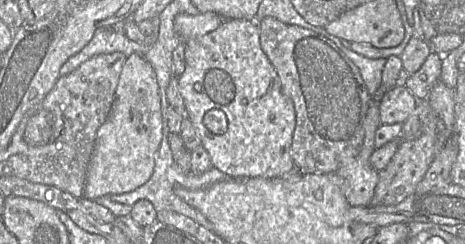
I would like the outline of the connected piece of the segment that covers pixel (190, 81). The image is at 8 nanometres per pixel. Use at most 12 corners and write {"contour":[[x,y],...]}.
{"contour":[[257,21],[183,43],[185,117],[230,178],[293,171]]}

